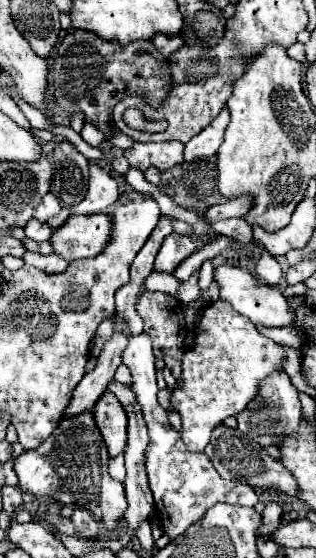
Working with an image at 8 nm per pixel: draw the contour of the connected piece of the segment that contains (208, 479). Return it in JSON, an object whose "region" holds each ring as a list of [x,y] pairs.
{"region":[[[146,334],[130,338],[130,344],[126,346],[122,354],[122,362],[130,368],[132,372],[132,384],[130,390],[136,394],[136,402],[142,408],[148,432],[150,432],[150,444],[144,452],[146,456],[146,474],[150,482],[150,490],[154,494],[156,510],[158,516],[164,518],[162,528],[164,534],[174,540],[180,536],[190,524],[198,522],[202,514],[216,502],[228,502],[236,506],[254,506],[258,502],[256,492],[238,480],[224,480],[216,472],[216,468],[210,464],[206,454],[194,454],[188,452],[186,446],[182,444],[180,432],[172,428],[168,422],[168,412],[158,404],[156,394],[156,368],[154,368],[154,354],[152,354],[152,344]]]}

